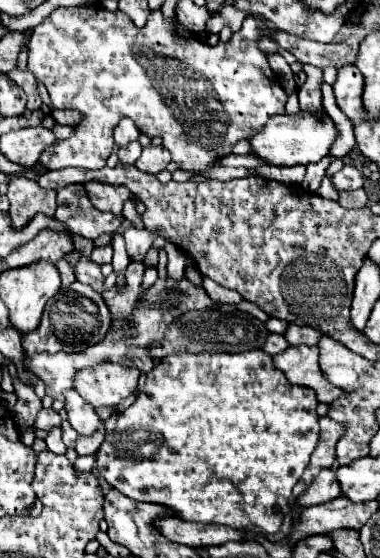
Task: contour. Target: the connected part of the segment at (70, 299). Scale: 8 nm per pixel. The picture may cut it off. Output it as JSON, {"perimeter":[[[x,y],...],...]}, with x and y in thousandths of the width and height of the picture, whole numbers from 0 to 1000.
{"perimeter":[[[205,505],[195,509],[195,520],[158,523],[153,530],[142,530],[142,538],[132,538],[132,545],[121,545],[105,584],[89,595],[74,595],[58,602],[58,620],[74,638],[100,631],[126,631],[126,634],[211,631],[216,624],[232,624],[274,609],[289,588],[289,573],[295,573],[289,556],[268,538],[268,527]]]}

